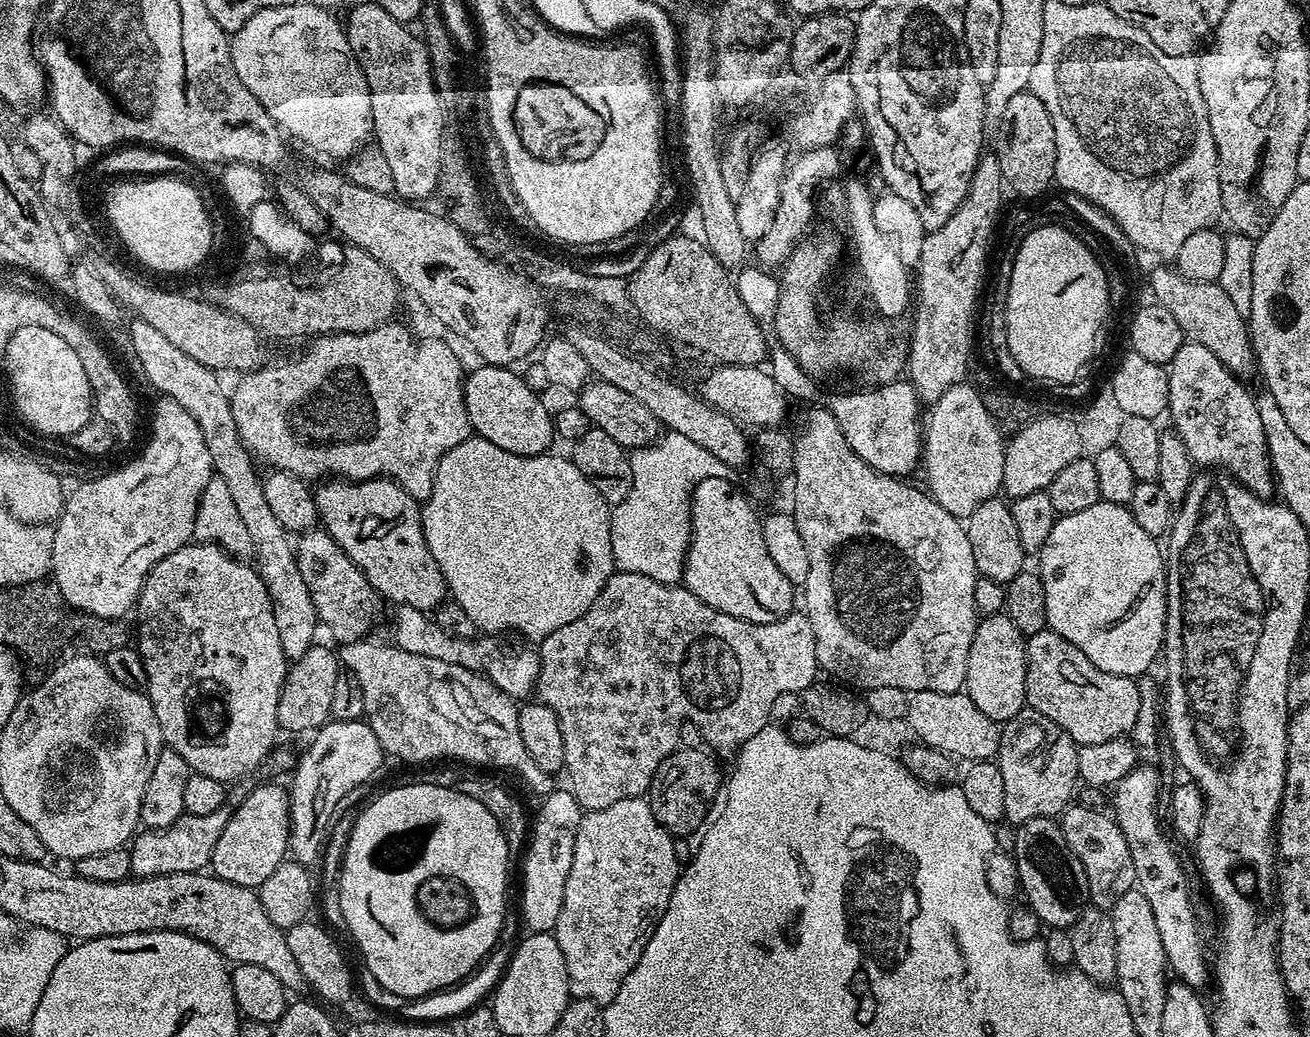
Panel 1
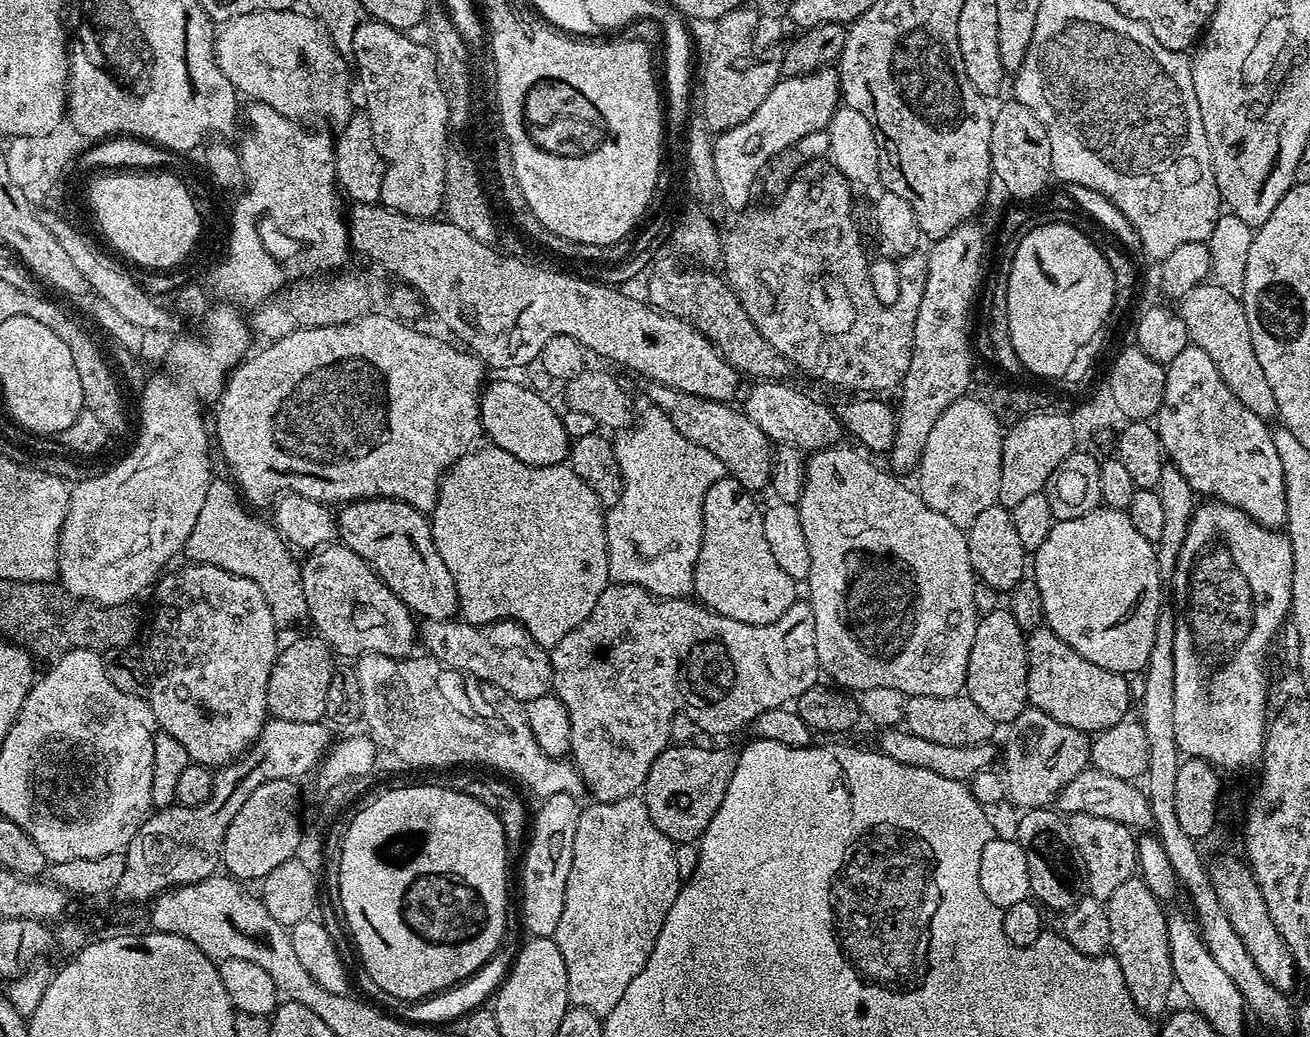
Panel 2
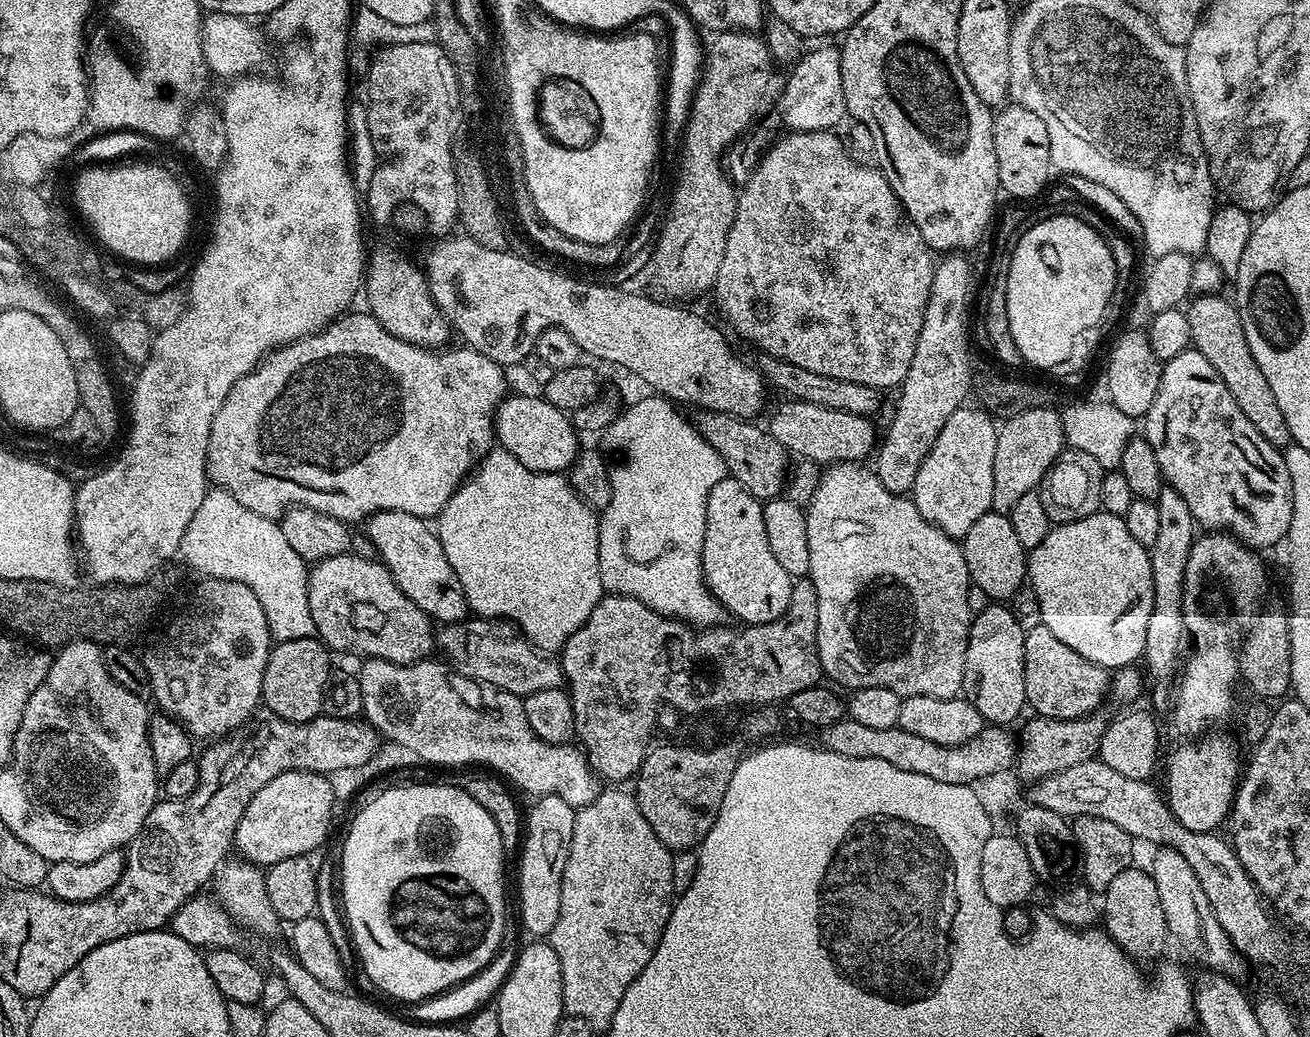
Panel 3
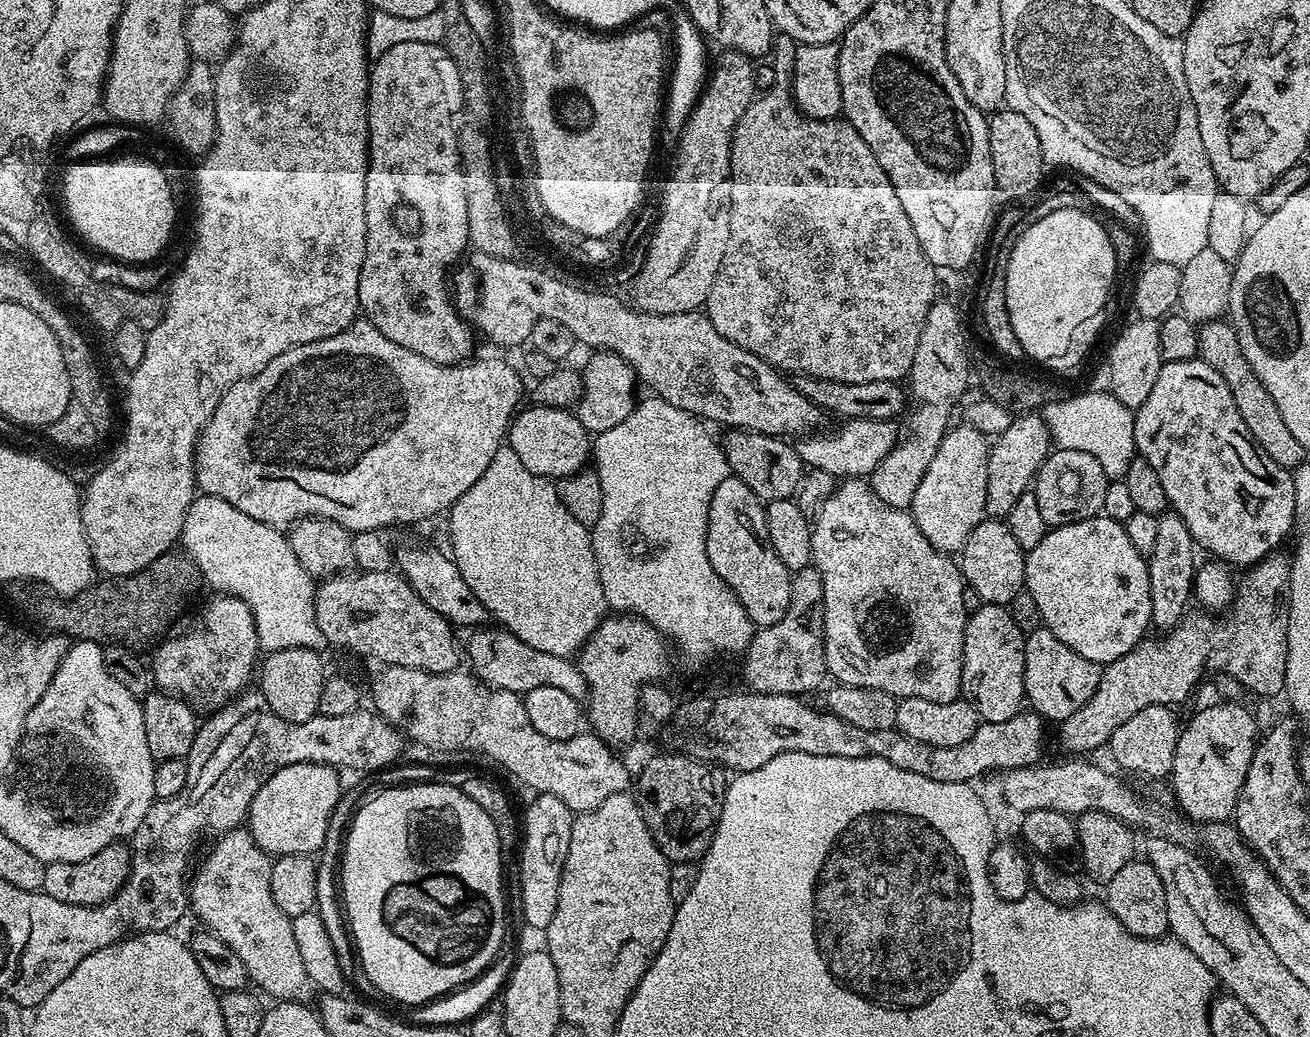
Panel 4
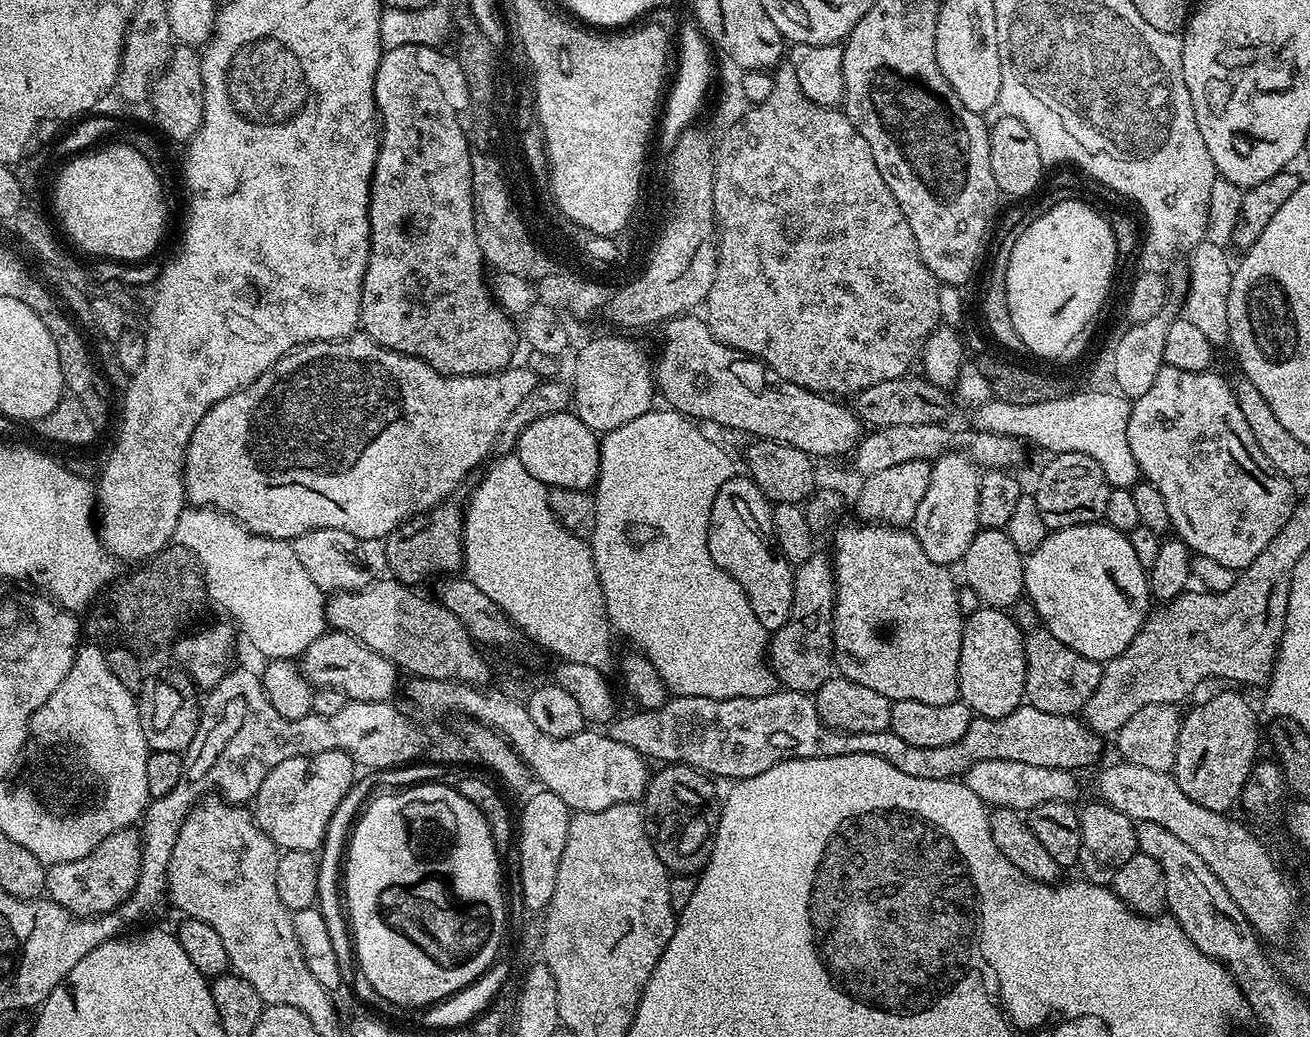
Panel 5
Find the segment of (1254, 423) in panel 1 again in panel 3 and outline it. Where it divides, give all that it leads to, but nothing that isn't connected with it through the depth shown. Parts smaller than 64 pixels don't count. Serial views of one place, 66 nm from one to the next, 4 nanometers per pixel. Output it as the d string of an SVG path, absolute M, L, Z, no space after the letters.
M1183 352L1161 367L1158 394L1154 394L1154 406L1142 417L1142 424L1143 438L1154 446L1165 485L1186 498L1186 506L1190 506L1190 514L1201 529L1223 530L1253 550L1268 548L1287 537L1292 517L1292 479L1284 453L1254 430L1250 418L1238 410L1234 394L1226 390L1222 374L1200 352Z

